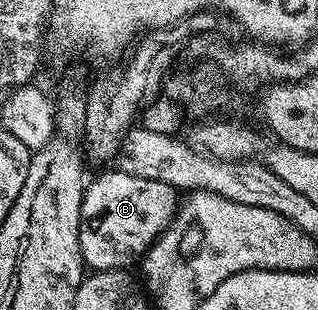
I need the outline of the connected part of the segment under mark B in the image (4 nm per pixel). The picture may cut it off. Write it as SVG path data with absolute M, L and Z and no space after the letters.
M118 169L107 171L95 180L86 184L81 205L81 221L79 222L79 244L84 264L91 271L113 271L127 269L131 262L142 260L152 243L158 239L162 231L175 220L175 212L181 202L176 188L165 181L155 181L149 177L137 177Z

